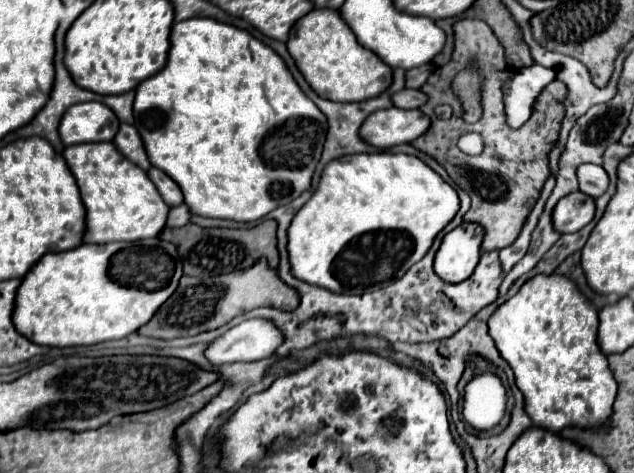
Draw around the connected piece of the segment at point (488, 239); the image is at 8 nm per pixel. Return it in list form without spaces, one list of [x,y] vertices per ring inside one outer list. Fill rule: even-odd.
[[[459,20],[453,26],[453,30],[455,30],[455,52],[449,64],[437,68],[429,76],[429,80],[421,86],[421,90],[429,96],[429,102],[421,106],[421,112],[431,118],[431,128],[423,136],[419,136],[413,142],[413,146],[433,156],[447,170],[453,182],[471,196],[471,210],[465,214],[465,220],[479,222],[485,228],[481,250],[491,252],[491,250],[507,248],[517,240],[521,228],[527,222],[529,212],[533,210],[539,198],[545,180],[549,178],[547,154],[557,144],[559,138],[561,118],[565,114],[563,102],[567,98],[567,90],[563,82],[553,80],[537,96],[531,118],[519,130],[509,128],[505,116],[505,104],[503,104],[503,84],[509,80],[509,66],[505,62],[505,50],[501,42],[497,42],[497,36],[493,34],[493,30],[489,30],[489,26],[483,20]],[[475,58],[485,76],[483,96],[481,96],[483,118],[475,124],[467,124],[463,120],[461,100],[451,90],[451,82],[455,74]],[[439,104],[453,106],[451,120],[441,120],[435,116],[433,110]],[[467,132],[479,132],[483,136],[485,150],[481,152],[481,156],[467,156],[457,148],[457,140]]]

